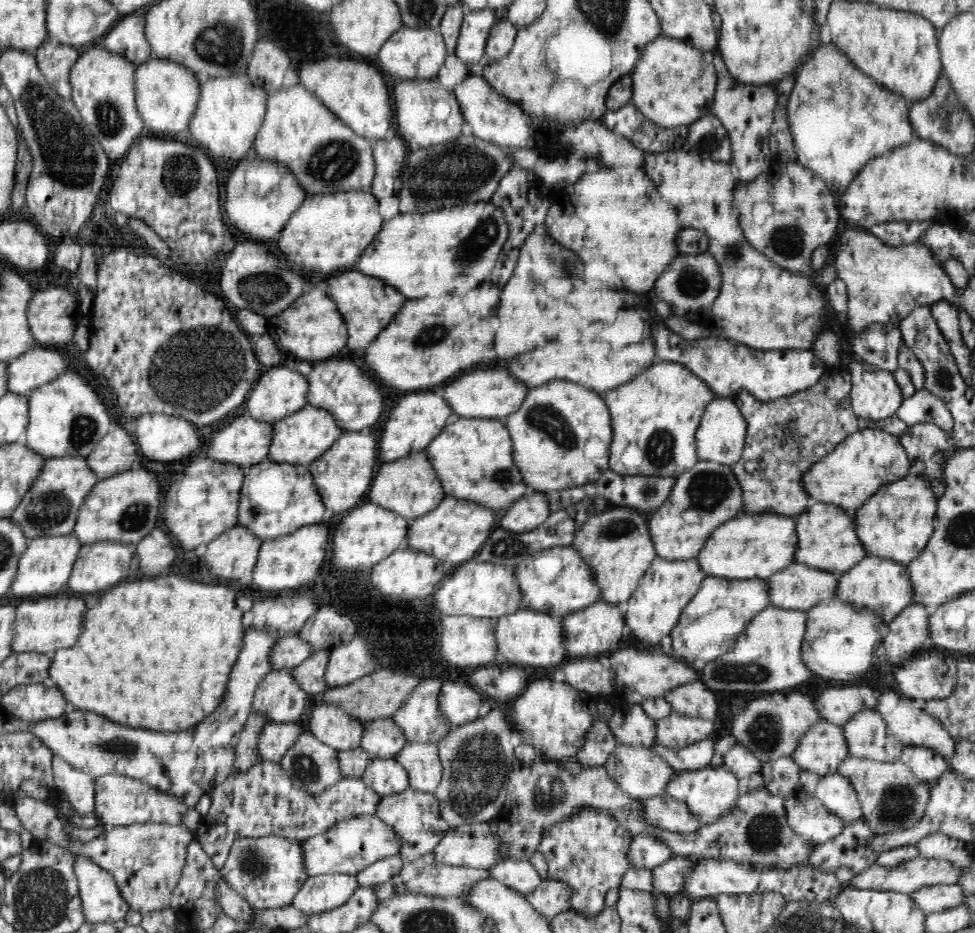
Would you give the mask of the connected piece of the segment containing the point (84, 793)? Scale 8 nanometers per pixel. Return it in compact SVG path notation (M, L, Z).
M59 755L52 756L53 782L64 794L76 814L88 817L94 815L95 786L94 778L73 768Z

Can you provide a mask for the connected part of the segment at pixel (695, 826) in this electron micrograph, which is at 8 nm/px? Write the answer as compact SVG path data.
M659 794L640 800L643 806L643 818L662 830L678 833L696 832L702 824L699 824L697 816L694 816L685 802L676 800L670 795Z

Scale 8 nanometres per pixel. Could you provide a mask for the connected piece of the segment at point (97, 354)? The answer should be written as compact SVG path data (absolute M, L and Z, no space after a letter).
M114 252L114 254L104 256L104 260L98 264L97 274L96 300L93 300L90 314L88 314L90 316L88 318L90 319L90 344L85 352L86 362L90 368L94 368L98 374L102 374L108 380L108 384L114 388L124 414L135 418L140 414L164 412L170 416L182 417L201 428L224 418L232 410L236 410L238 406L244 404L244 398L248 396L248 392L252 391L262 368L252 348L250 336L240 328L237 320L234 320L234 313L230 314L230 310L226 308L226 304L222 300L216 300L214 296L206 294L202 288L190 283L190 280L174 268L170 268L170 266L164 268L158 258L150 258L150 256L144 258L144 256L136 256L132 252Z

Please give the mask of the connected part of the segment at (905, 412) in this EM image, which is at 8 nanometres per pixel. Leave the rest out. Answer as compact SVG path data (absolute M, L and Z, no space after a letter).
M924 388L917 390L912 397L904 399L897 410L897 415L908 427L920 422L932 422L942 430L950 432L954 424L952 413L942 398Z

